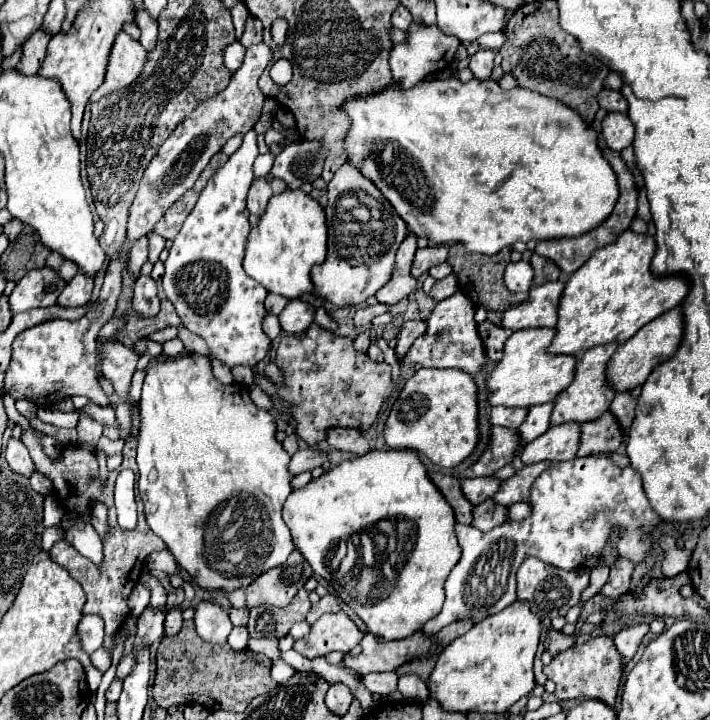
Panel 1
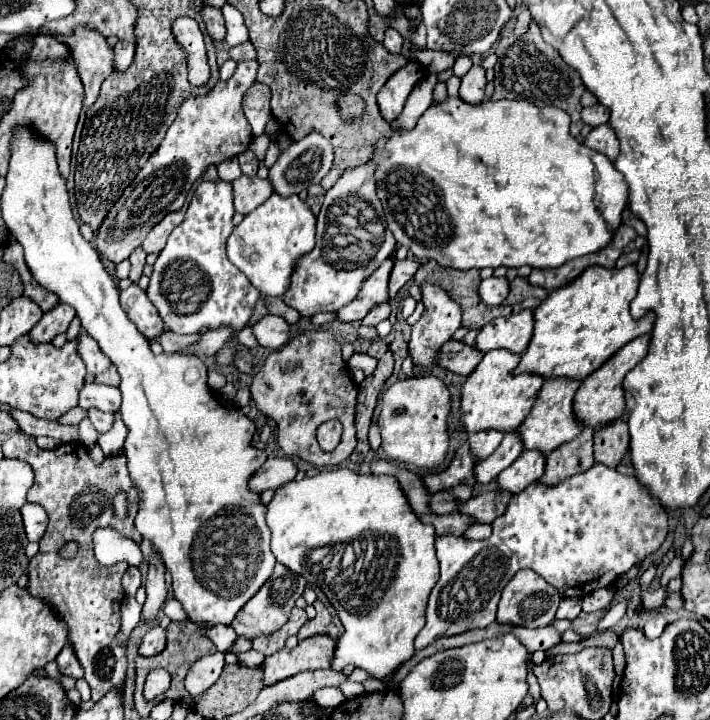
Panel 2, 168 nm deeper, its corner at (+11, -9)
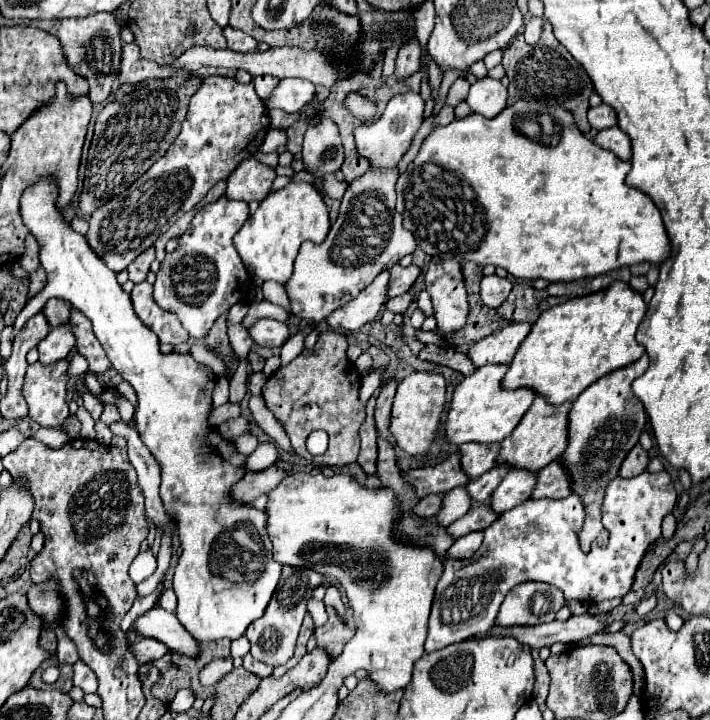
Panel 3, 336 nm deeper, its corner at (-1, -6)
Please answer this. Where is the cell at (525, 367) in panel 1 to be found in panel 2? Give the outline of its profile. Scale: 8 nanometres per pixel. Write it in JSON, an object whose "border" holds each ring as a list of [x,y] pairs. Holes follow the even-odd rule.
{"border":[[[492,350],[484,354],[480,364],[466,378],[460,398],[460,424],[466,432],[480,430],[510,432],[516,426],[520,426],[520,422],[524,422],[528,410],[532,408],[532,402],[536,400],[540,386],[544,384],[544,378],[536,374],[514,376],[512,370],[518,366],[518,362],[520,362],[518,354],[512,354],[508,350]]]}

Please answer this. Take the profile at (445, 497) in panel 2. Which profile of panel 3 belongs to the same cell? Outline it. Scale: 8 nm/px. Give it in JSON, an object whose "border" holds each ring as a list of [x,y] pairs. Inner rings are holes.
{"border":[[[428,495],[428,497],[420,499],[420,503],[418,503],[418,507],[414,507],[414,511],[422,517],[432,517],[442,509],[442,499],[444,499],[444,495]]]}

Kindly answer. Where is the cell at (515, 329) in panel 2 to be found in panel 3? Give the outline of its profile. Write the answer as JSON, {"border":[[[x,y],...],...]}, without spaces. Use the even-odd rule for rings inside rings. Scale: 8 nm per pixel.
{"border":[[[508,323],[506,327],[474,343],[468,351],[468,357],[476,367],[486,363],[510,363],[522,341],[528,337],[530,329],[530,323]]]}

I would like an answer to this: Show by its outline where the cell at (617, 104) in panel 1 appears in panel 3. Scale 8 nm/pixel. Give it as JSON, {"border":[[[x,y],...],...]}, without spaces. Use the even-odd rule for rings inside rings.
{"border":[[[600,103],[598,107],[590,107],[588,109],[588,123],[598,131],[614,127],[616,121],[618,121],[616,119],[616,111],[606,103]]]}

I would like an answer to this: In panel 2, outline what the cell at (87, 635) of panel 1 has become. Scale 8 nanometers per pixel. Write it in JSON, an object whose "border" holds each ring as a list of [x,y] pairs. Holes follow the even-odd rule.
{"border":[[[66,644],[60,652],[60,656],[56,658],[56,664],[58,664],[58,670],[62,676],[70,676],[74,680],[80,680],[84,678],[84,670],[80,666],[80,662],[76,662],[76,654],[72,650],[70,644]]]}

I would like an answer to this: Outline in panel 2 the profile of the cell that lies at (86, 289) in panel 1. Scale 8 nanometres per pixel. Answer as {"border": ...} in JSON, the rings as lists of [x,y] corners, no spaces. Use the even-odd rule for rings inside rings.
{"border":[[[58,304],[54,310],[46,312],[42,316],[42,320],[30,330],[28,338],[32,338],[32,342],[52,342],[58,334],[64,334],[74,318],[74,310],[68,304]]]}

